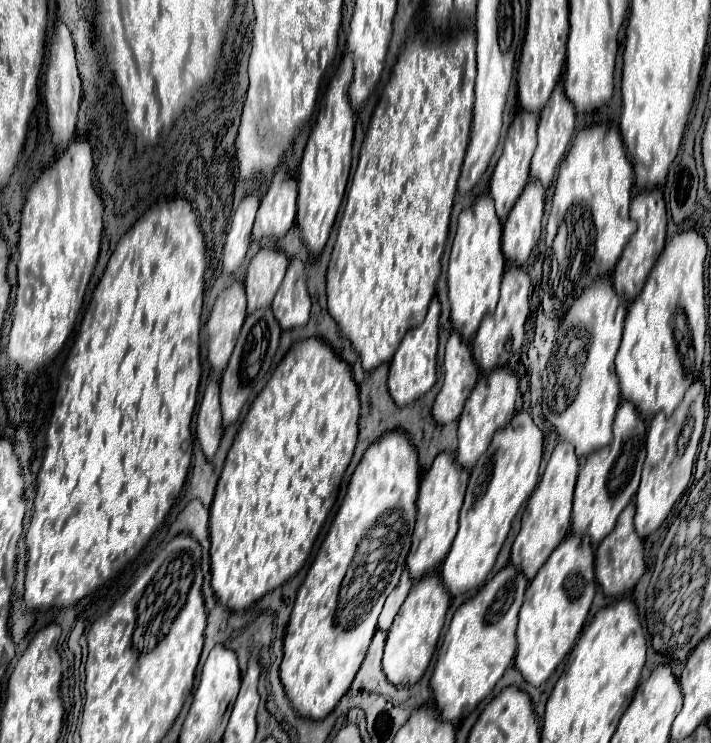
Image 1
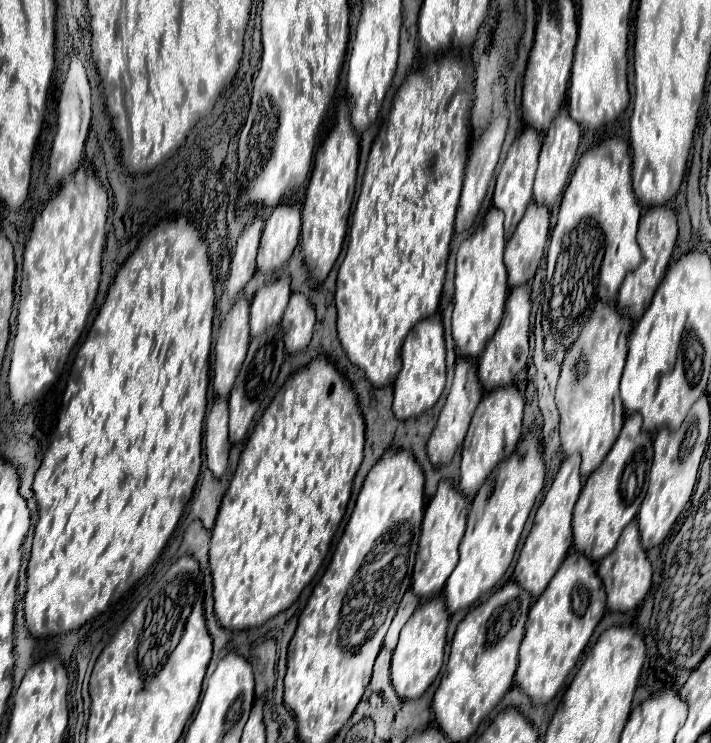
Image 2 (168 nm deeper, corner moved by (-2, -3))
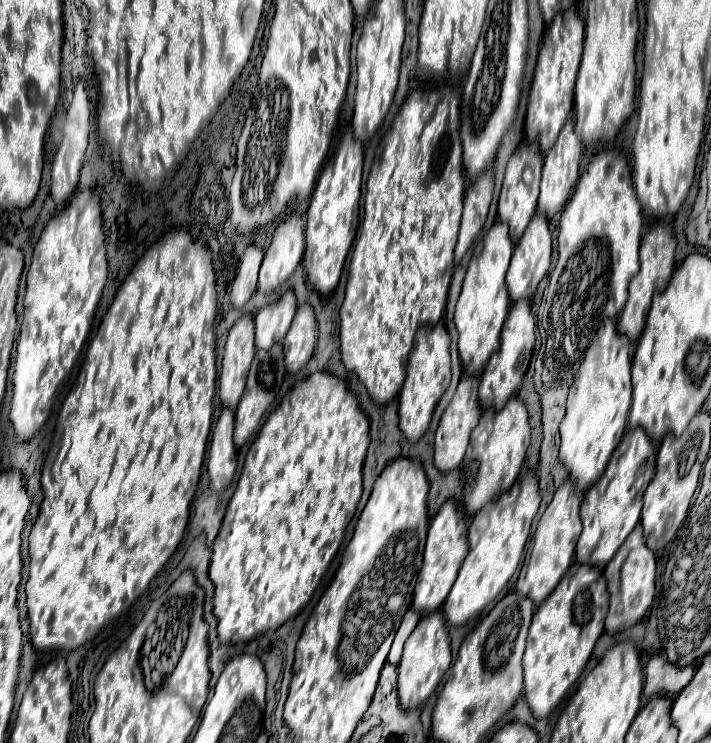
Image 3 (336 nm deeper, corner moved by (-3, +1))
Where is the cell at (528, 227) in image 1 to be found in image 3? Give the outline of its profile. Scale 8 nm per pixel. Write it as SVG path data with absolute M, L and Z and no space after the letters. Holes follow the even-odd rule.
M536 212L532 224L528 224L528 232L518 240L506 272L506 286L512 300L530 298L536 292L538 282L550 268L550 254L552 234L548 230L548 218Z

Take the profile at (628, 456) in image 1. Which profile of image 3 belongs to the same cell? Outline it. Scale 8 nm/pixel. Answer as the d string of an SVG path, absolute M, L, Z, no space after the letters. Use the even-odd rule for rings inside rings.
M644 428L626 430L618 448L614 450L602 478L588 488L580 506L582 534L576 546L576 560L582 564L594 564L604 568L608 560L616 554L626 536L634 530L640 520L642 494L652 478L652 470L656 470L656 448L652 440L646 436Z

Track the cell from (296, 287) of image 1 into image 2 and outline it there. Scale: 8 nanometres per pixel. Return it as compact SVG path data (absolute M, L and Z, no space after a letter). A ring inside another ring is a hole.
M299 292L291 294L281 326L283 326L285 350L289 354L297 354L309 346L315 326L315 310L305 294Z

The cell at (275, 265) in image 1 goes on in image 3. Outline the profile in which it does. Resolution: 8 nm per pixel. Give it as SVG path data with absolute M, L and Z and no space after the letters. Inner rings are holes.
M292 290L282 292L276 302L266 304L254 316L256 322L256 348L270 348L274 342L282 342L296 312L296 296Z

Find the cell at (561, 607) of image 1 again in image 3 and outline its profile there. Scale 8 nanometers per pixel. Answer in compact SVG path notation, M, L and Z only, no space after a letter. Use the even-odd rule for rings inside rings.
M572 564L554 592L538 606L526 638L524 696L534 718L546 718L582 674L598 636L604 632L608 590L600 568Z

